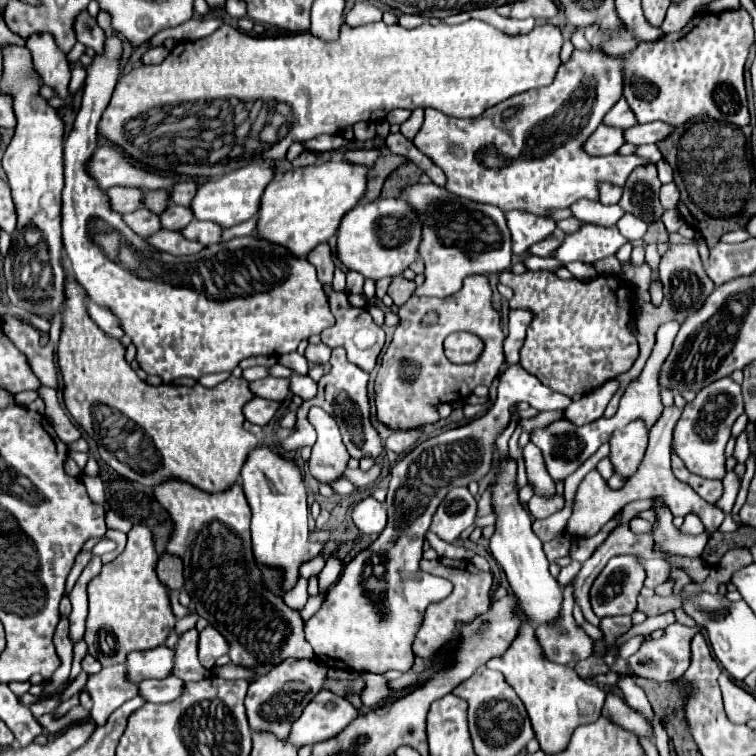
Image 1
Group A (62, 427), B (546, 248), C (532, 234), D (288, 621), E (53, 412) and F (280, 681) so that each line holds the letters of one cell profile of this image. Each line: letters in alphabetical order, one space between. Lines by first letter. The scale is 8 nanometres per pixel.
A E
B
C
D
F

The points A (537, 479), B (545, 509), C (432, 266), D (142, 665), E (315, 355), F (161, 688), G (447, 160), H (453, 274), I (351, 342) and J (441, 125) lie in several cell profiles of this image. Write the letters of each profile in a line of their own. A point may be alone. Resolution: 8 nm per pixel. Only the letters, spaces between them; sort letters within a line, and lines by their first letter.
A
B
C H
D
E
F
G J
I

